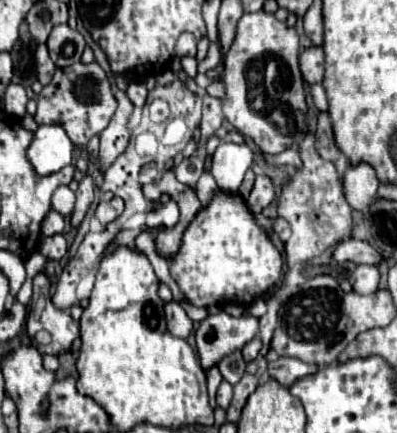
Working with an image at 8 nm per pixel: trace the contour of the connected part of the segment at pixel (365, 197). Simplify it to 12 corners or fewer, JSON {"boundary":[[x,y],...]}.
{"boundary":[[364,161],[348,165],[342,191],[350,207],[366,213],[380,181]]}

